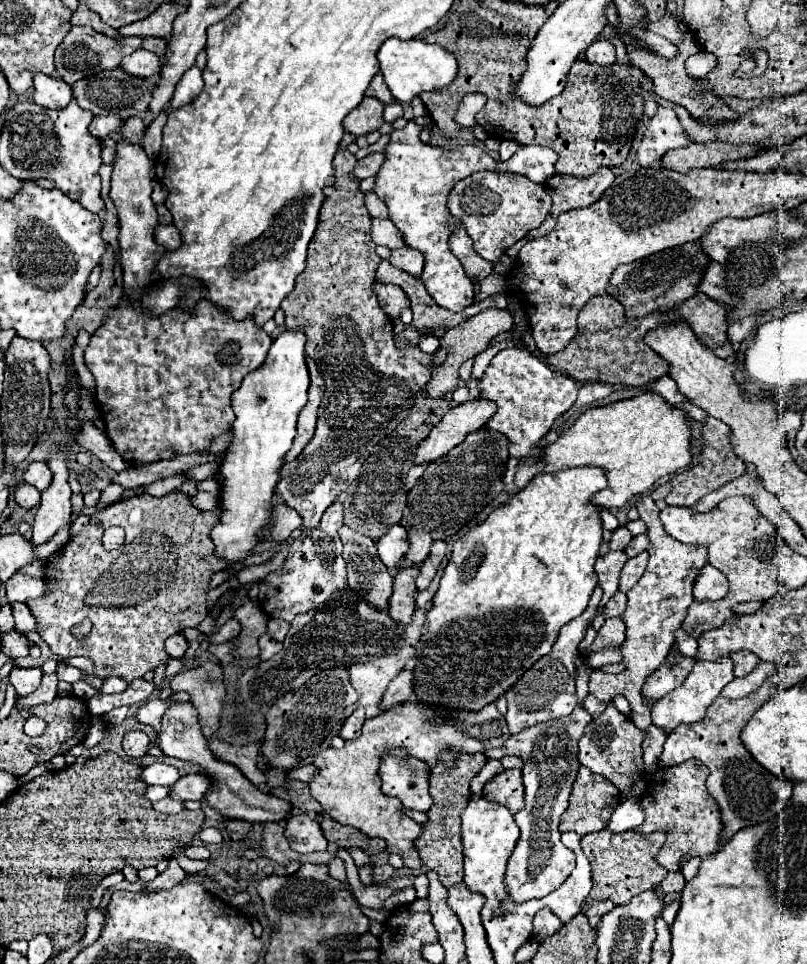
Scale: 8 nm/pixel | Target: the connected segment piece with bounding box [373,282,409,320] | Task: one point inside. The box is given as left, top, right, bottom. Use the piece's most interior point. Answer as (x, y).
(392, 300)

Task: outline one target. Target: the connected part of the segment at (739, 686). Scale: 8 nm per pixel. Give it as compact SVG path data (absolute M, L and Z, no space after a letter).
M759 662L757 668L755 668L751 674L747 674L747 676L743 676L743 678L735 678L735 680L721 692L721 696L725 696L725 698L745 698L747 694L755 692L755 690L763 684L763 680L765 680L769 674L773 674L775 670L777 670L777 666L773 666L771 662Z

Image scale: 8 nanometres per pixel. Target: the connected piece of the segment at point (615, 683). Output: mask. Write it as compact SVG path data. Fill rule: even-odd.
M641 496L635 502L635 508L641 514L641 520L647 524L647 536L651 540L649 562L645 568L643 578L627 592L627 608L621 614L621 620L627 626L627 638L623 642L623 662L627 666L627 672L621 674L607 674L603 670L593 670L589 680L589 692L599 702L609 702L613 694L625 694L629 704L633 706L633 724L639 730L647 730L651 724L649 706L641 700L641 688L643 680L653 674L659 664L665 662L665 656L669 654L671 646L675 644L675 630L681 628L687 610L693 602L693 584L697 572L701 572L701 566L707 564L707 552L705 546L695 544L681 544L679 540L673 540L669 536L659 520L659 510L651 496Z

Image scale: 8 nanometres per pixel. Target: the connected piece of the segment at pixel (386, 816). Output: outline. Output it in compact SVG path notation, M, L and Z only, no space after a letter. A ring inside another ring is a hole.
M417 700L397 704L397 708L389 708L389 712L367 718L361 736L347 740L341 750L327 748L315 756L319 774L315 774L309 782L311 796L331 814L333 820L355 826L371 838L383 838L389 844L389 852L403 856L405 866L419 868L421 858L417 856L415 840L421 836L421 826L404 815L404 807L397 798L385 796L381 792L379 764L383 754L403 746L409 750L409 756L423 760L427 770L433 772L437 764L453 768L457 756L463 752L475 754L489 748L499 748L509 736L511 734L505 718L495 708L495 704L487 704L481 708L481 712L445 712L445 708L425 708L425 704L417 704Z

